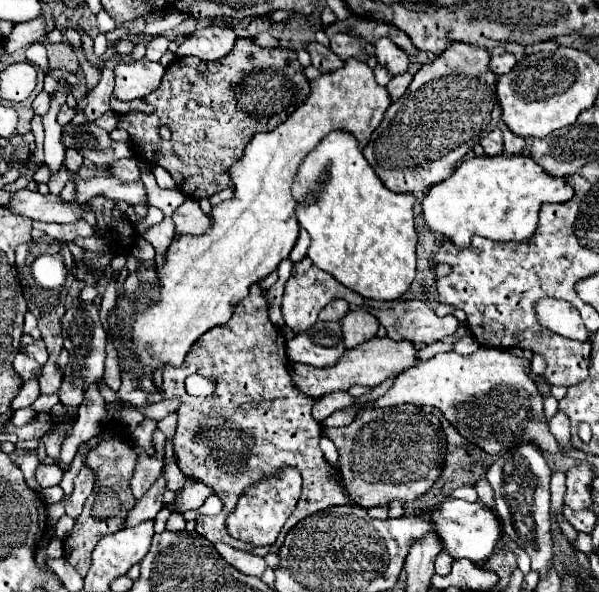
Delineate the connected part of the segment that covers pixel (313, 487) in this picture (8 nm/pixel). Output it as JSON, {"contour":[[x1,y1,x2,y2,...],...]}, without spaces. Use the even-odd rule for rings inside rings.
{"contour":[[258,285,250,287,248,297,234,307,234,315,226,325,206,331,206,335,194,343,180,367,166,365,164,377,168,377,168,387,162,383,164,395,182,399,176,411,178,425,174,433,178,467,186,477,212,487,224,503,220,515,198,515,196,519,196,531,210,543,224,541,232,547,264,557,268,553,278,553,286,533,304,517,326,507,352,505,340,473,336,473,322,455,318,445,322,427,312,419,314,399,304,395,290,379,284,333,270,323,268,303],[192,373,216,379,216,391,208,397,188,395,184,379],[286,465,300,471,304,487,300,501,276,543,254,547,230,537,224,521,234,511,244,491,258,483,258,479,270,477]]}

